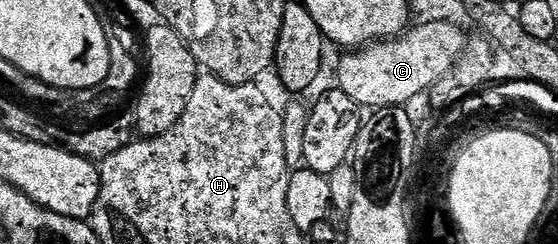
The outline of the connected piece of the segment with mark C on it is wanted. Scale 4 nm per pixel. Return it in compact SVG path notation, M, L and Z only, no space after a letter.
M424 22L410 27L406 34L393 37L392 40L376 41L360 50L346 53L339 64L337 76L338 89L351 97L362 108L380 110L394 107L404 107L419 97L423 92L428 93L441 80L444 80L456 67L468 49L469 41L458 24L441 22Z

